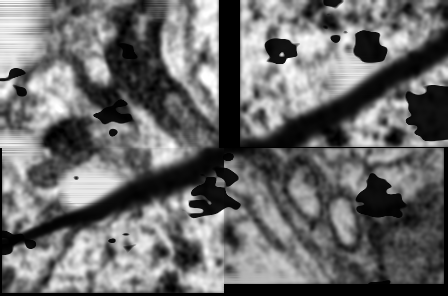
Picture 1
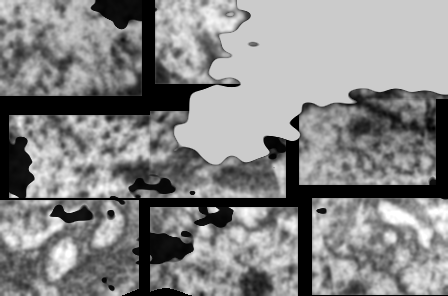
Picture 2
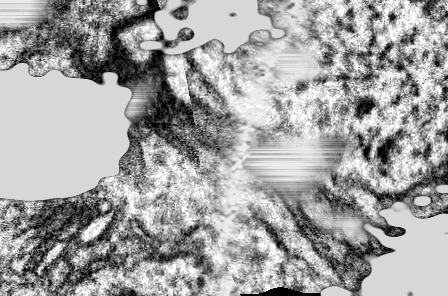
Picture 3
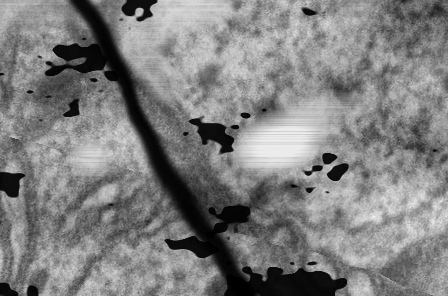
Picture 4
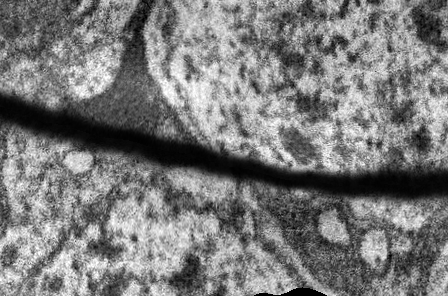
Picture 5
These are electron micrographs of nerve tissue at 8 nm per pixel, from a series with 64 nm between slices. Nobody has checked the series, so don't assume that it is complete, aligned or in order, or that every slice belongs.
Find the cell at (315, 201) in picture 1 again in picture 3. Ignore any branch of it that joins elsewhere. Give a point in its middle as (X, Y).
(316, 209)

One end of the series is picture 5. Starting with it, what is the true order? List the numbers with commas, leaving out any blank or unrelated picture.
5, 2, 4, 1, 3

